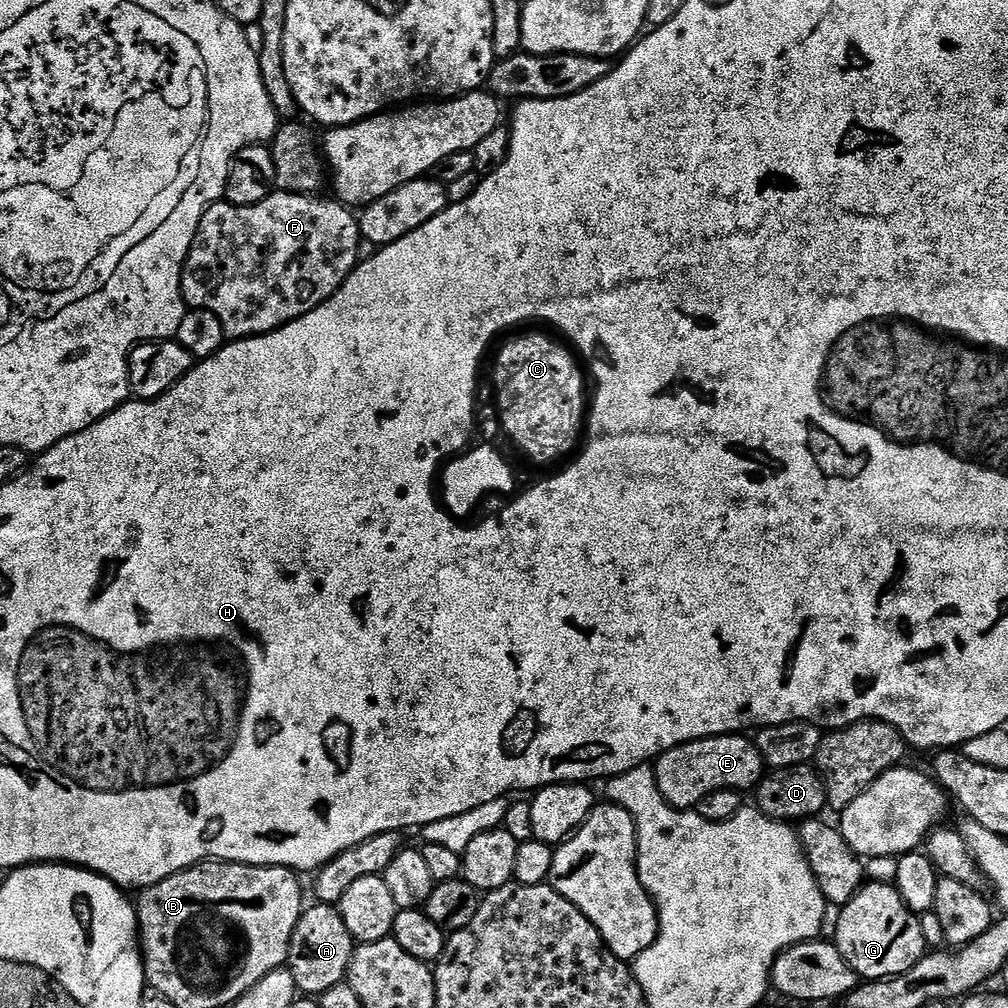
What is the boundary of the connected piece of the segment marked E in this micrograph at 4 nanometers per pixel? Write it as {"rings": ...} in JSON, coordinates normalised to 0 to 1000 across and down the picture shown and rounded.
{"rings":[[[738,728],[687,734],[684,738],[658,746],[650,755],[649,761],[653,784],[667,801],[676,804],[689,803],[692,795],[700,788],[708,788],[708,784],[749,783],[760,769],[760,759],[750,742],[749,733]]]}

